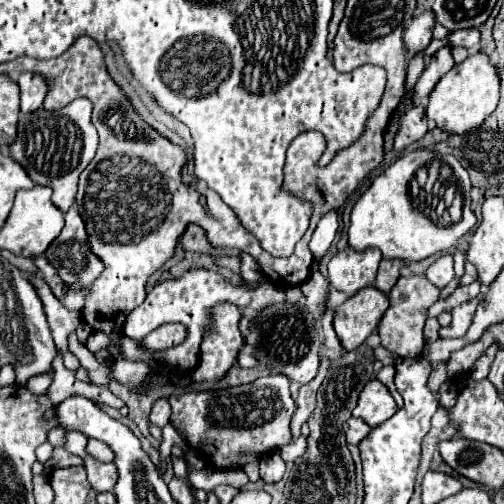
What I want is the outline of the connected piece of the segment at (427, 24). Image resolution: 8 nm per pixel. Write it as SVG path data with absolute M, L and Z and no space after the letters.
M428 9L426 13L418 15L410 21L408 29L404 31L404 47L406 47L406 61L410 61L416 53L422 53L430 41L432 41L432 29L434 29L434 17Z

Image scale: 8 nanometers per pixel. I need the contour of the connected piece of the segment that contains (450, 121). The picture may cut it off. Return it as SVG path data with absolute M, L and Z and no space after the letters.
M474 53L464 63L454 65L434 87L430 93L426 115L434 119L436 127L448 131L452 135L462 135L474 127L478 127L498 105L500 99L500 79L496 69L490 65L488 55Z

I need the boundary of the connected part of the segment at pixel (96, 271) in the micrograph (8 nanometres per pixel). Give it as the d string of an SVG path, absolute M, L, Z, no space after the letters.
M72 205L64 215L66 225L46 251L50 263L58 269L66 285L90 285L102 271L104 263L88 249L88 233L78 207Z

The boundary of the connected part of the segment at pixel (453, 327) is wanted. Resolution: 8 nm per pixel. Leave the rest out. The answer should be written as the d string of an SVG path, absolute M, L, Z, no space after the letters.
M476 297L476 299L470 299L470 301L466 301L466 303L458 305L458 307L452 311L452 317L454 317L452 323L450 323L448 327L440 327L440 337L442 337L442 339L462 337L462 335L468 331L468 327L470 327L470 323L472 323L472 317L474 317L476 307L478 307L480 301L482 301L482 297Z

